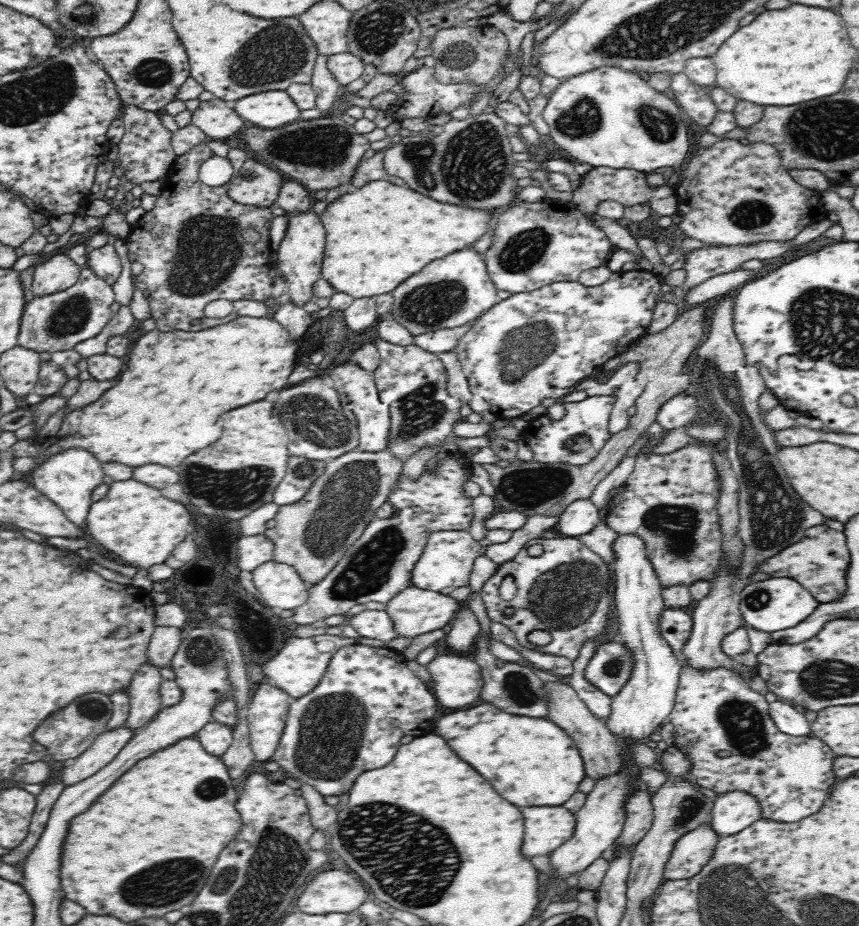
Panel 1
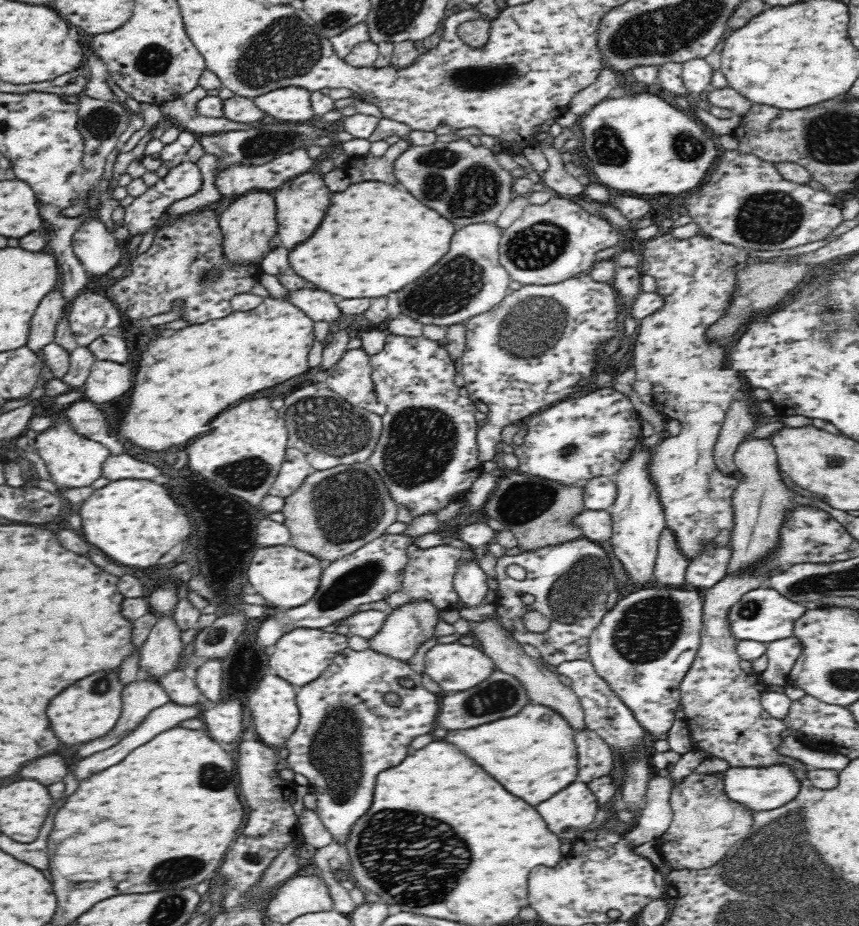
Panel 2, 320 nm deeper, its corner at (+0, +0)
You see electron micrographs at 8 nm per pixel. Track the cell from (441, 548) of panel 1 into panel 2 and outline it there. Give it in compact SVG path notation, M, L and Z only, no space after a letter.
M413 543L406 548L406 555L408 555L408 562L402 570L401 590L388 594L384 598L386 604L397 609L414 601L430 601L432 605L436 606L436 609L441 611L455 608L456 605L460 604L460 597L453 586L456 562L464 560L464 558L475 558L474 553L447 545L420 548Z

